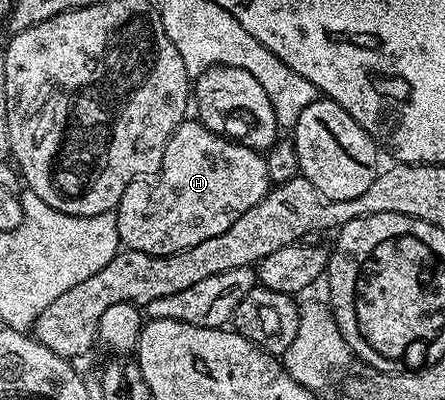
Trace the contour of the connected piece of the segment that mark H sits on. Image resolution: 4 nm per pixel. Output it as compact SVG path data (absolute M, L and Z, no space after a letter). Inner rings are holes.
M197 119L183 120L166 140L158 168L128 183L116 210L118 240L126 249L155 255L196 247L196 243L204 243L204 239L212 239L212 235L228 231L228 227L232 227L232 223L236 223L236 219L240 219L240 215L244 215L248 207L256 207L256 203L264 199L270 188L272 182L266 158L259 150L208 131L208 127L204 127Z

